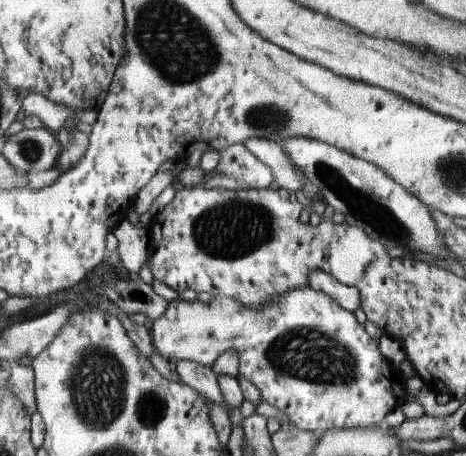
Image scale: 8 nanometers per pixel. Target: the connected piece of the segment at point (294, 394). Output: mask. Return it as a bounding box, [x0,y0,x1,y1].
[151,286,406,431]

